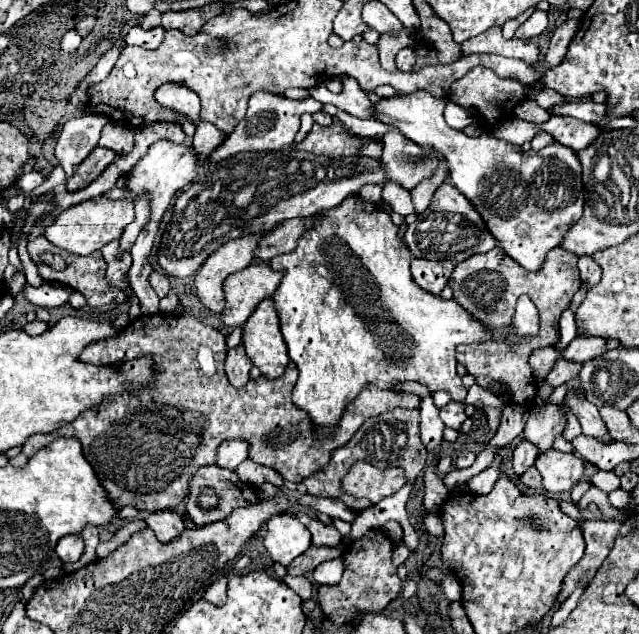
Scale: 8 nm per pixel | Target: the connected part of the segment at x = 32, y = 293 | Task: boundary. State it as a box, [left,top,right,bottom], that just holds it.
[23,283,71,309]

